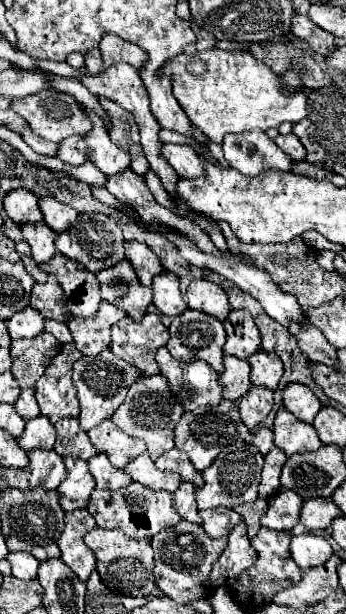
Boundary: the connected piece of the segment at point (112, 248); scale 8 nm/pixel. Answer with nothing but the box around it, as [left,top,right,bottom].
[56,215,124,273]

